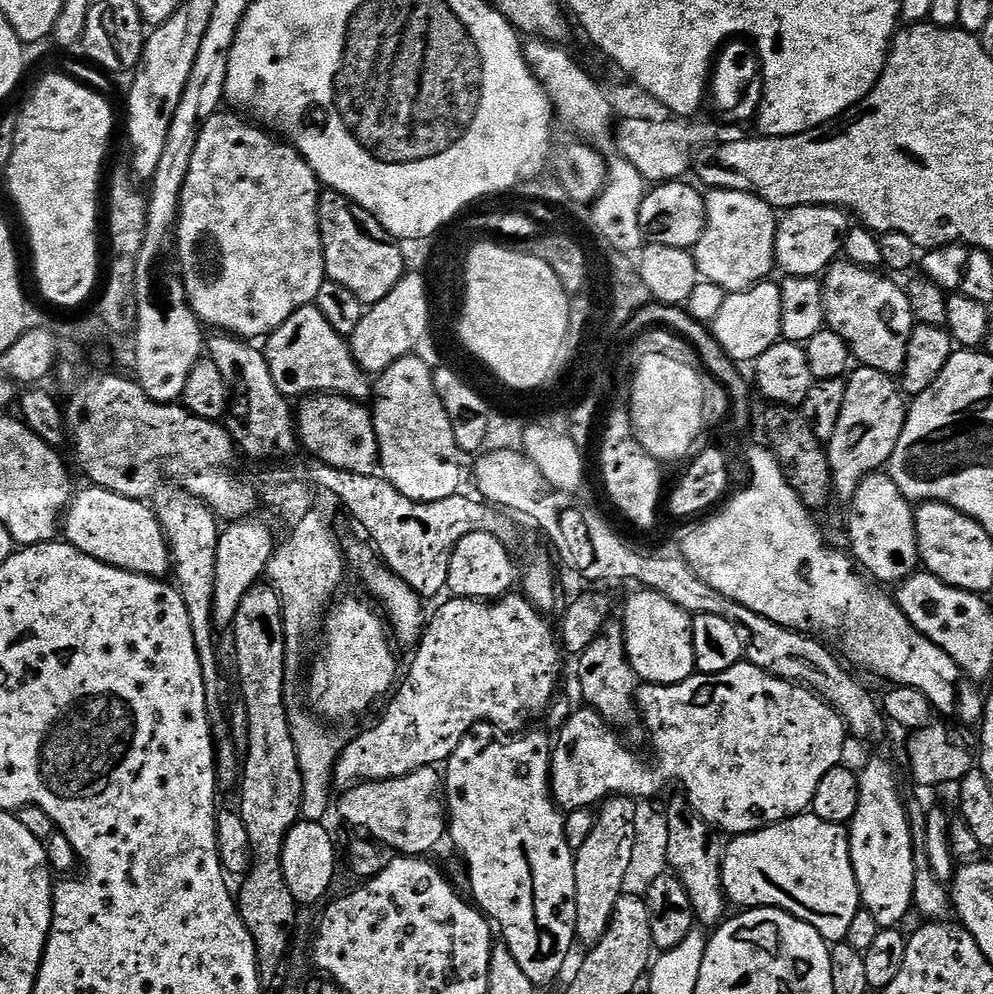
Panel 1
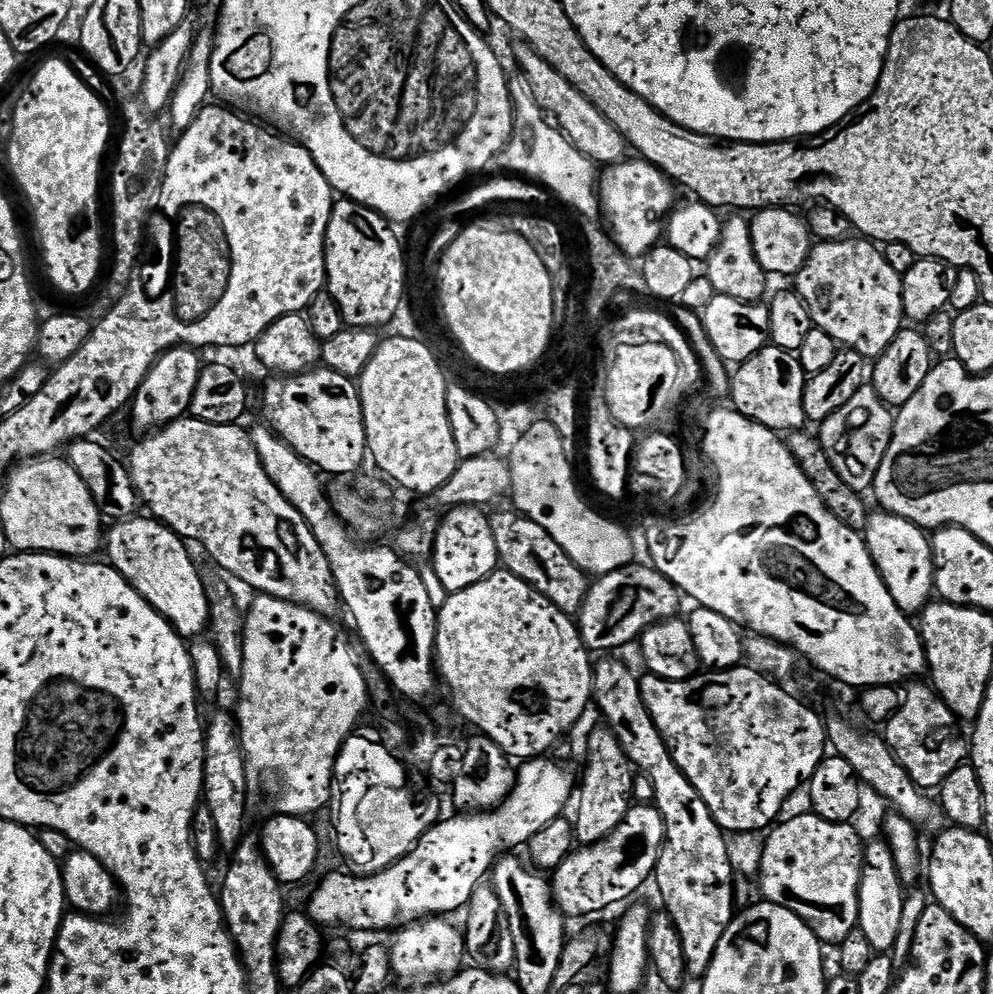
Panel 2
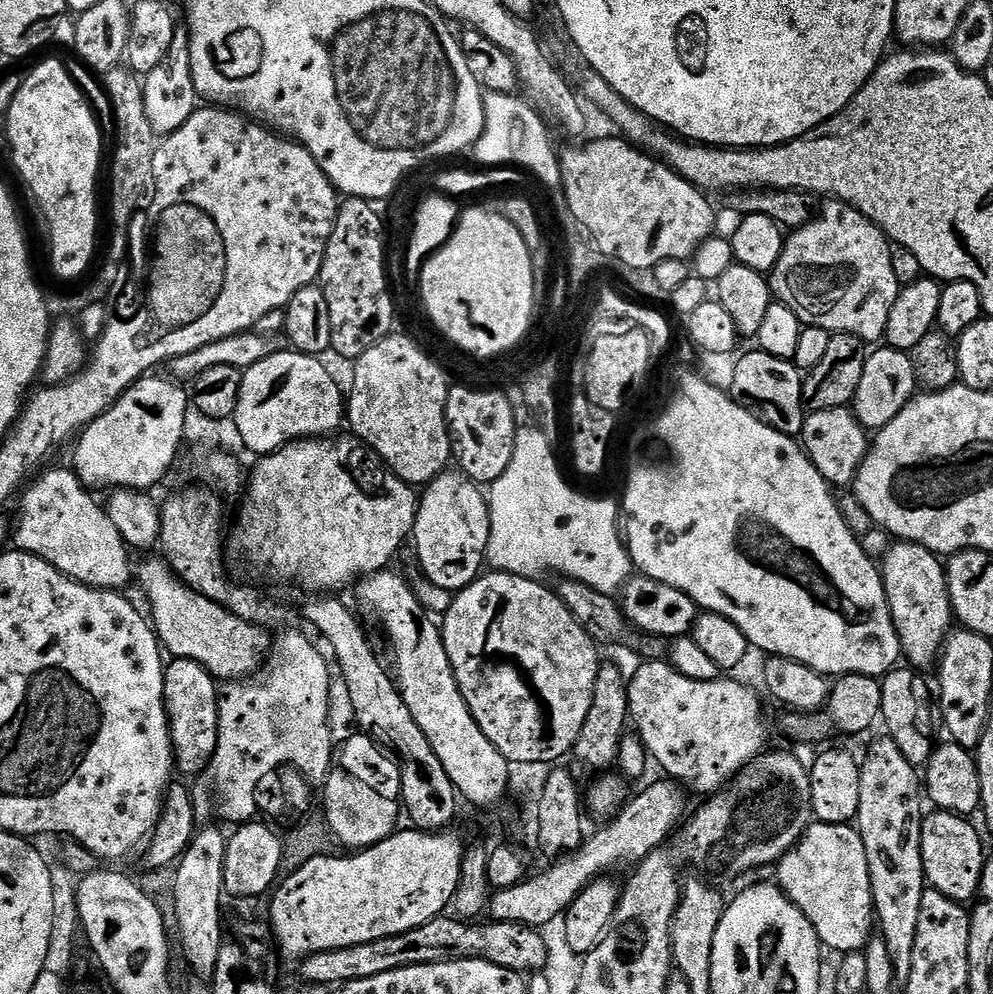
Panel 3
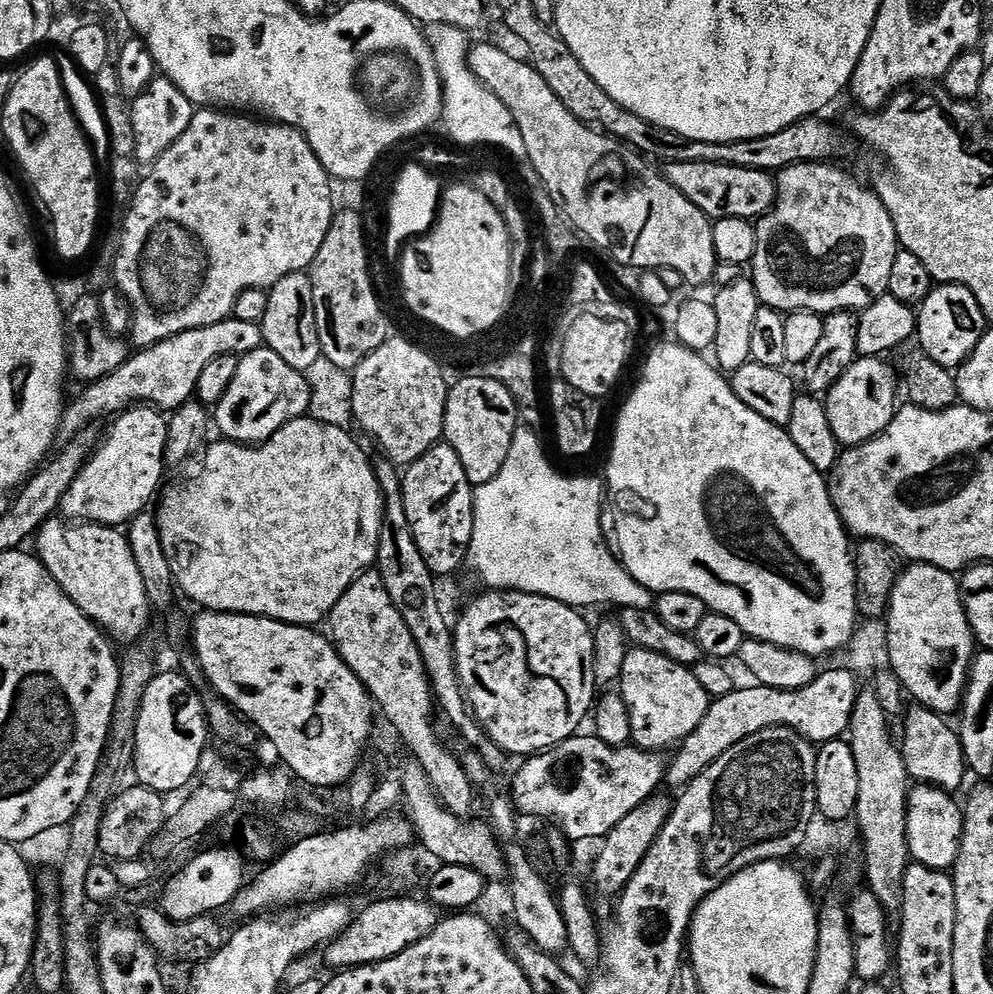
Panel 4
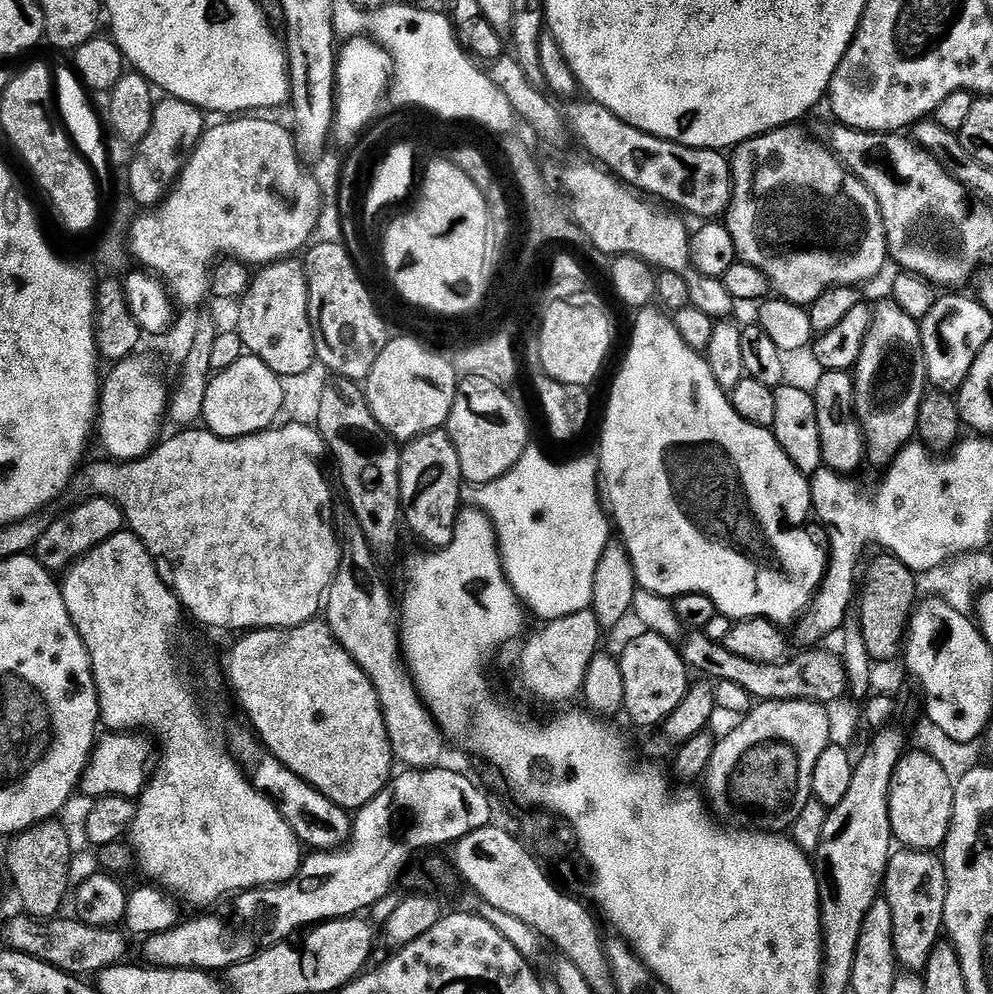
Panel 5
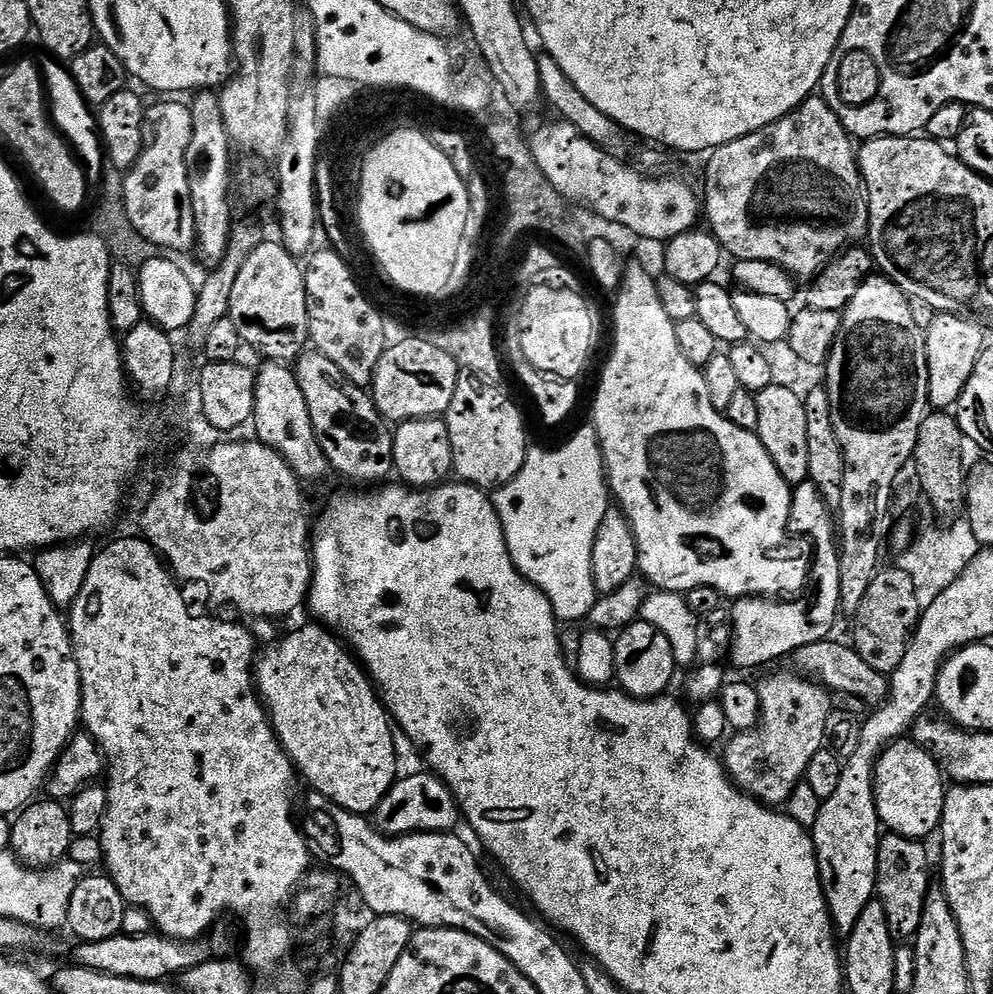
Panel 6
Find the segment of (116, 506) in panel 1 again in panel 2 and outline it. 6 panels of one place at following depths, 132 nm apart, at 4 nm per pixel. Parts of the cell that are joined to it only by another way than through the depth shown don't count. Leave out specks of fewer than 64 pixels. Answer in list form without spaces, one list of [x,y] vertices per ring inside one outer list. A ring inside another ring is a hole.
[[[129,518],[111,525],[112,529],[106,532],[106,552],[108,548],[107,563],[113,568],[118,569],[122,574],[122,578],[126,578],[126,582],[130,582],[130,586],[134,586],[134,590],[138,590],[138,594],[142,594],[142,598],[146,602],[150,602],[150,606],[154,606],[154,610],[158,610],[158,614],[162,614],[162,618],[166,618],[174,626],[174,630],[180,636],[185,638],[196,638],[201,635],[200,632],[209,627],[208,623],[208,590],[206,580],[196,573],[196,564],[192,561],[192,556],[188,553],[189,545],[183,536],[177,532],[171,532],[168,527],[161,524],[155,518],[147,518],[148,520],[140,520],[141,518]]]

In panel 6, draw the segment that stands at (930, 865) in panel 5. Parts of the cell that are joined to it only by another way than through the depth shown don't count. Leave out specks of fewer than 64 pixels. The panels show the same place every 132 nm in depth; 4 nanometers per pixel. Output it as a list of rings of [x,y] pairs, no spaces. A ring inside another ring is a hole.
[[[884,834],[880,837],[875,899],[880,901],[882,910],[886,910],[886,922],[896,942],[911,941],[918,926],[922,926],[922,910],[926,906],[928,889],[934,884],[934,868],[928,865],[928,852],[924,846],[921,841],[905,836]]]

